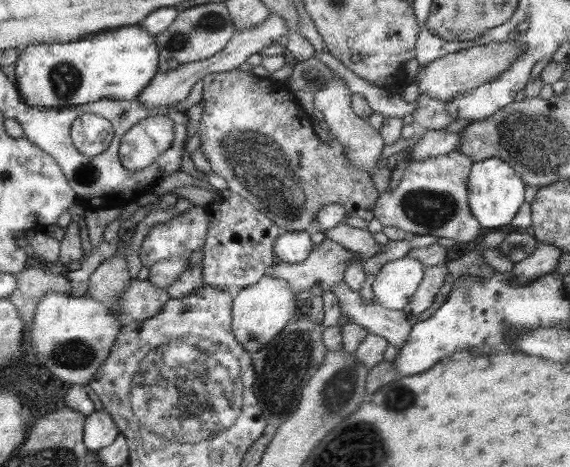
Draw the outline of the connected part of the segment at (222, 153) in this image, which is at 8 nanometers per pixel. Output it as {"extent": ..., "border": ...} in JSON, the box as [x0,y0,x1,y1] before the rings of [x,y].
{"extent":[196,68,378,233],"border":[[[239,68],[210,73],[203,77],[200,102],[203,110],[196,134],[200,141],[199,151],[208,160],[210,170],[226,181],[229,190],[276,223],[280,233],[307,229],[319,208],[327,204],[341,204],[345,208],[345,216],[367,222],[373,219],[378,192],[369,174],[354,169],[354,165],[346,161],[341,142],[332,139],[329,144],[323,144],[317,138],[312,128],[314,119],[301,109],[283,82],[275,82],[269,77],[260,78]]]}

